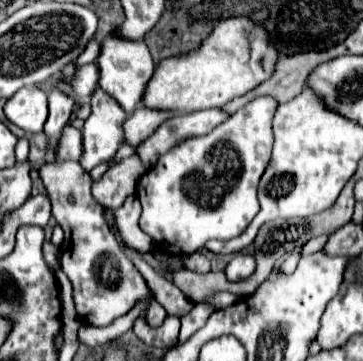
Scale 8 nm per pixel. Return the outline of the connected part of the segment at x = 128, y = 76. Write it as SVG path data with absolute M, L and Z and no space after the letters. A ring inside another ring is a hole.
M111 32L101 44L101 52L99 52L95 64L99 68L99 86L107 94L111 94L123 106L125 112L133 112L141 104L143 90L155 68L147 44L143 40L127 40L127 38L117 36L115 32Z

